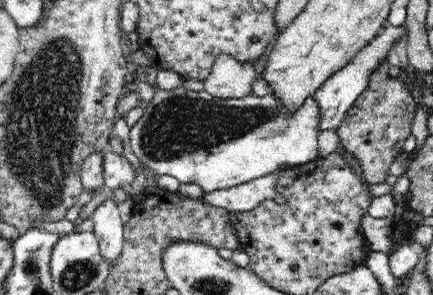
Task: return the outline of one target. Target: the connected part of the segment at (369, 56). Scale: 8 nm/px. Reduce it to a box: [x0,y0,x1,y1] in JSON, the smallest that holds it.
[314,22,407,132]

